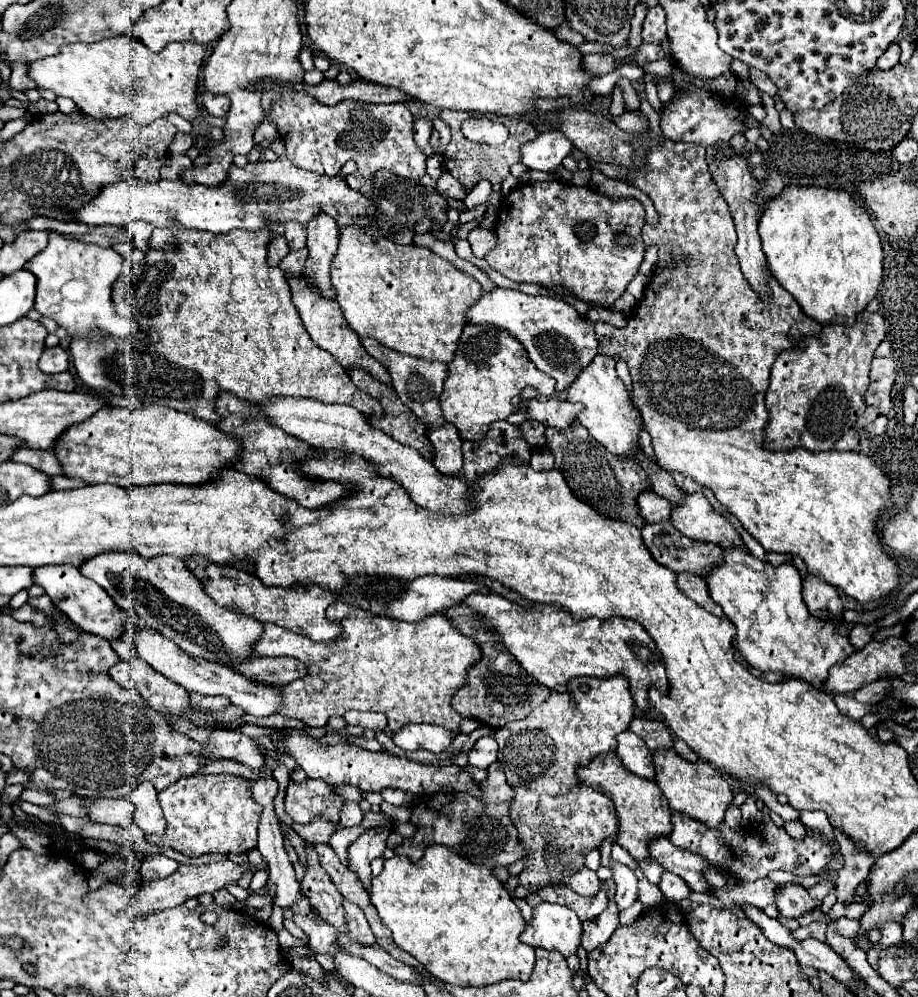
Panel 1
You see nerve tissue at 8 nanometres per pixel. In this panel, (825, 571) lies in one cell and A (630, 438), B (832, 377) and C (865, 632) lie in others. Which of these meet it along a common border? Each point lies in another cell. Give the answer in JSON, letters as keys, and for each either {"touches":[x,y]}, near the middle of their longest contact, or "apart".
{"A":{"touches":[636,406]},"B":{"touches":[768,410]},"C":"apart"}

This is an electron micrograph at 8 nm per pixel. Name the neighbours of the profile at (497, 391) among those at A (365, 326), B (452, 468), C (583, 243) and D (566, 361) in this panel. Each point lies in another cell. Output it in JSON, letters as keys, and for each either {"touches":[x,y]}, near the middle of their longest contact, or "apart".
{"A":{"touches":[457,343]},"B":{"touches":[456,428]},"C":"apart","D":{"touches":[522,346]}}

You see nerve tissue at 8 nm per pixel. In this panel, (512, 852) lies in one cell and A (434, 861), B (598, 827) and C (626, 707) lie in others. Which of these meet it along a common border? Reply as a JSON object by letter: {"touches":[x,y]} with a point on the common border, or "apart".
{"A":{"touches":[451,851]},"B":{"touches":[510,815]},"C":{"touches":[505,774]}}

